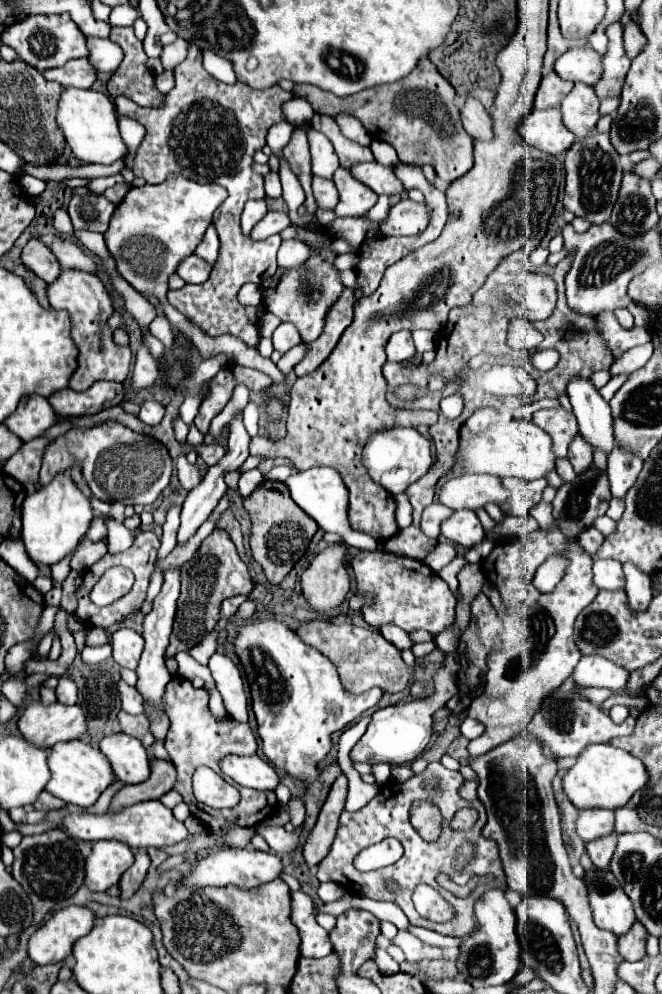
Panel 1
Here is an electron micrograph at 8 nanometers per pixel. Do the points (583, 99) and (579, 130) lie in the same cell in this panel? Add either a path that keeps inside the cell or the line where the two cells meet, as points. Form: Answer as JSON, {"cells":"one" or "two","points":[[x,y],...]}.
{"cells":"one","points":[[576,115]]}

